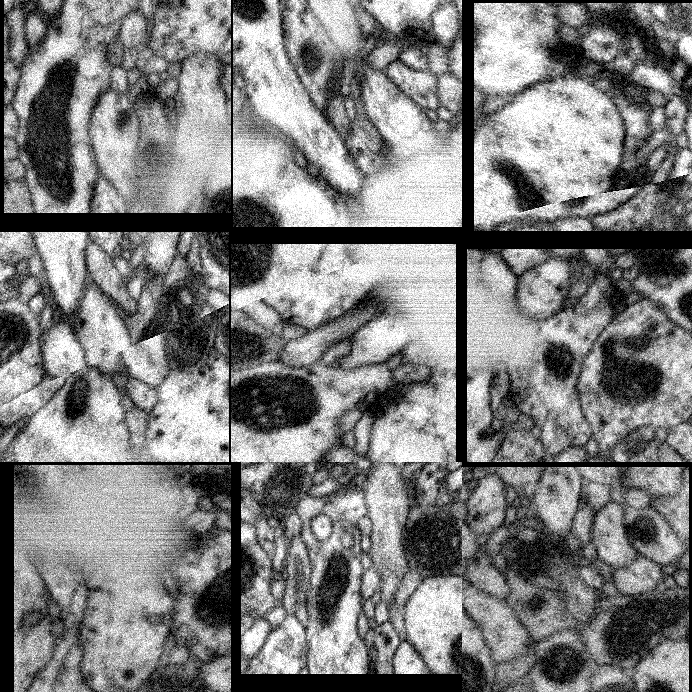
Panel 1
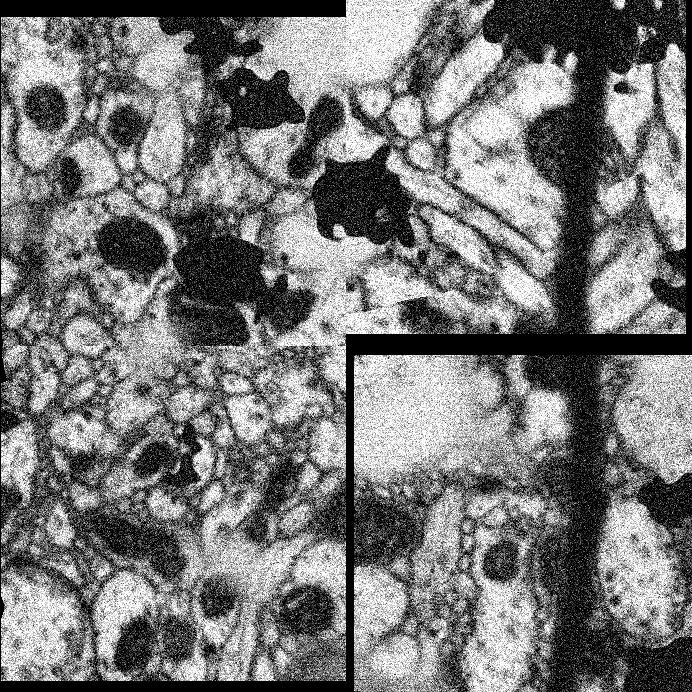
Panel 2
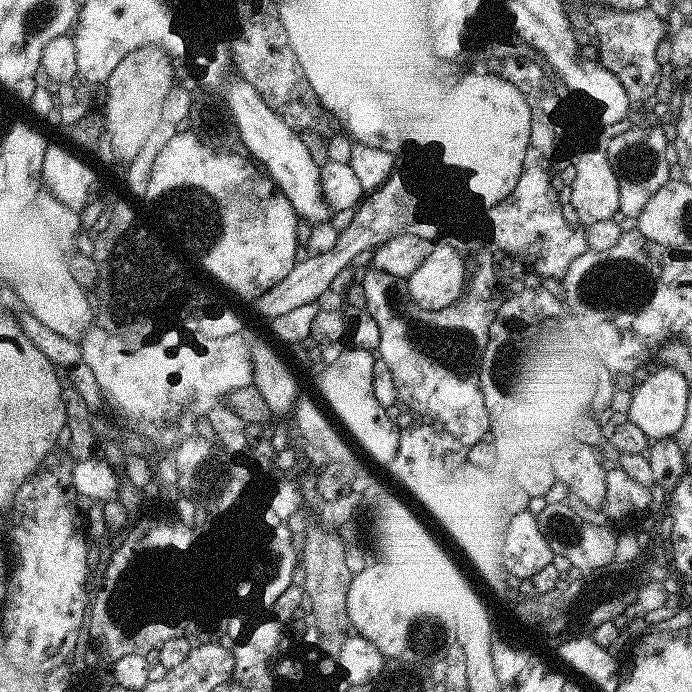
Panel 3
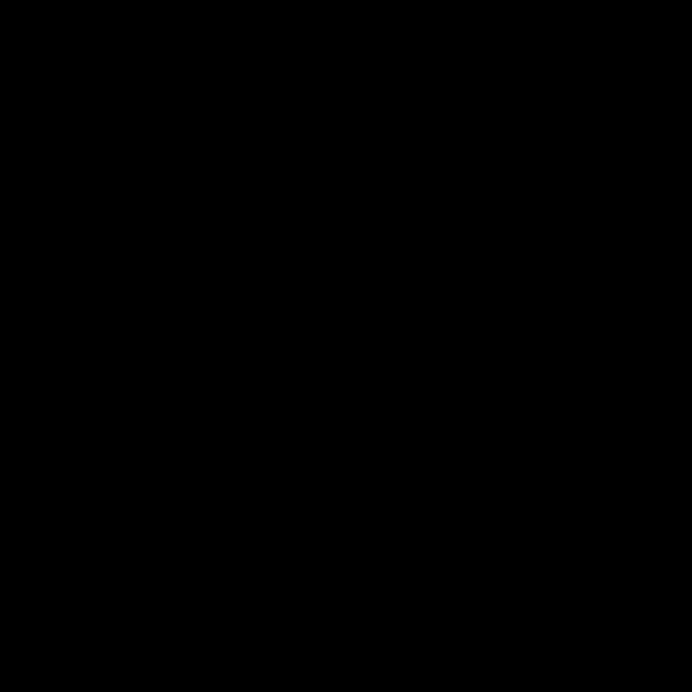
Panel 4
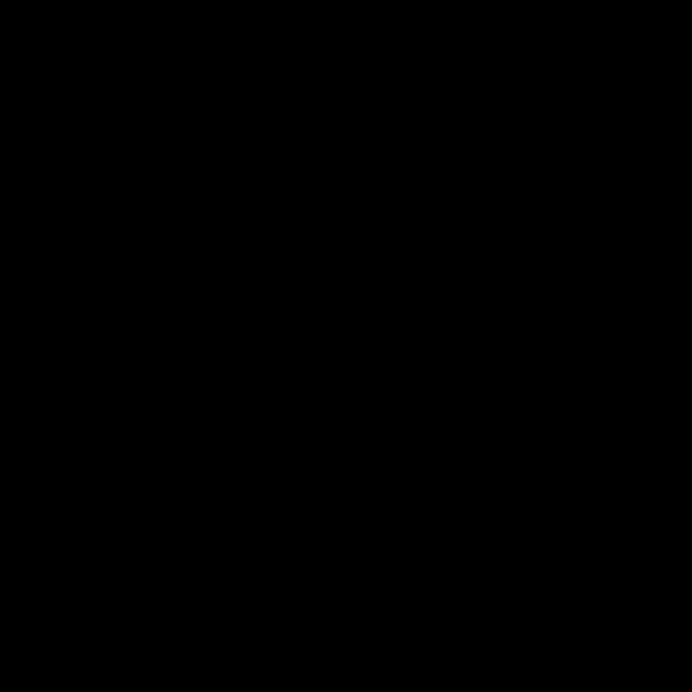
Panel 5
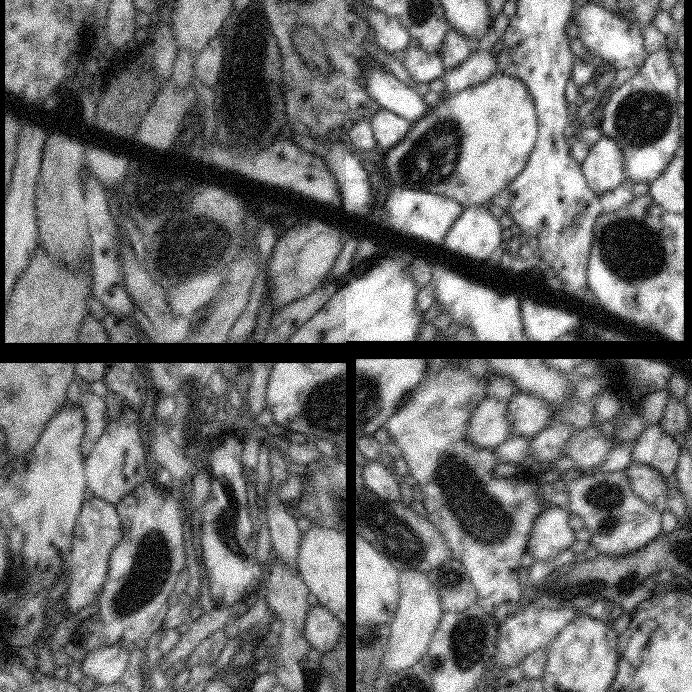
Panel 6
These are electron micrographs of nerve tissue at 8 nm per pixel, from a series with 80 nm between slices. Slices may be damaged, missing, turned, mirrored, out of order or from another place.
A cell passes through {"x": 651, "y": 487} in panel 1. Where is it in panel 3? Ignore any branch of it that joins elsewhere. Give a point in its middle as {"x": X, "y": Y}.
{"x": 573, "y": 462}

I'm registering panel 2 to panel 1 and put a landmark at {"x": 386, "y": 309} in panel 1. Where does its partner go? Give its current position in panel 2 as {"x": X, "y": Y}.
{"x": 465, "y": 217}

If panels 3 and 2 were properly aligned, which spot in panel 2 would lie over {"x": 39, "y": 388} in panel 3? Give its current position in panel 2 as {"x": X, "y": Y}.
{"x": 642, "y": 388}

